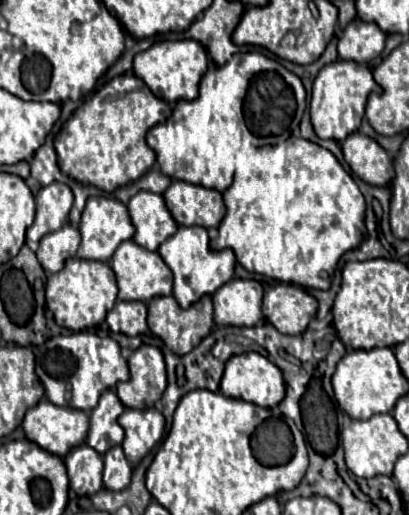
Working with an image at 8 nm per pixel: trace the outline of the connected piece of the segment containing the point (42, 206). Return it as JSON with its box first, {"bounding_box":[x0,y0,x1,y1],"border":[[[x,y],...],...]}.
{"bounding_box":[27,184,73,242],"border":[[[49,184],[37,194],[37,214],[33,226],[27,228],[27,240],[39,242],[45,234],[55,232],[67,222],[73,192],[65,184]]]}

